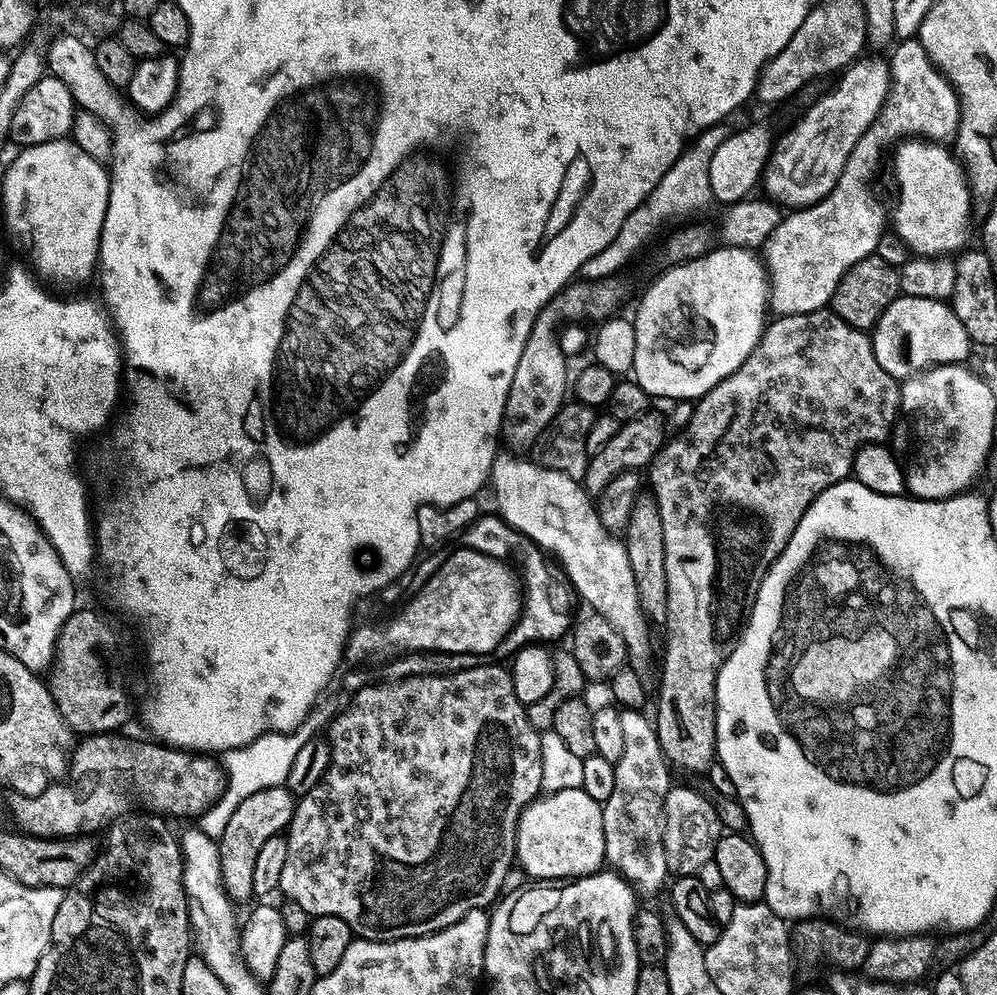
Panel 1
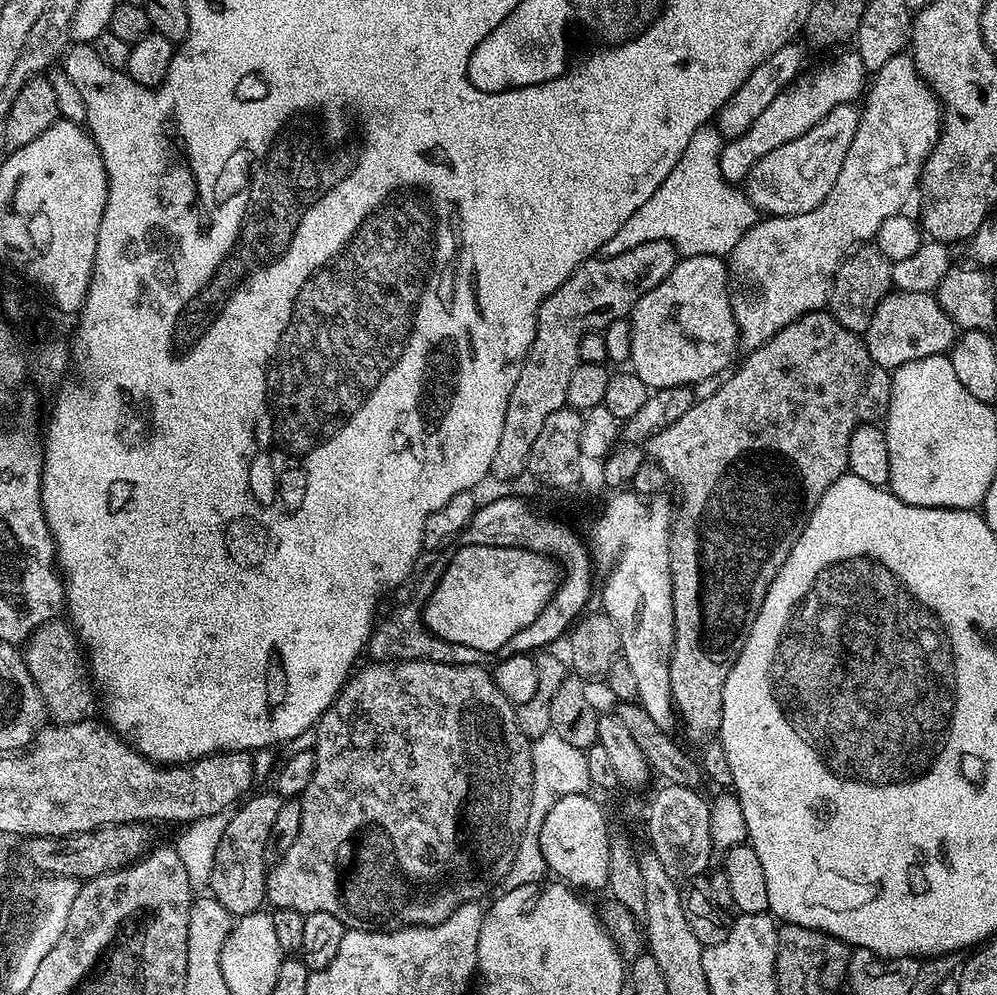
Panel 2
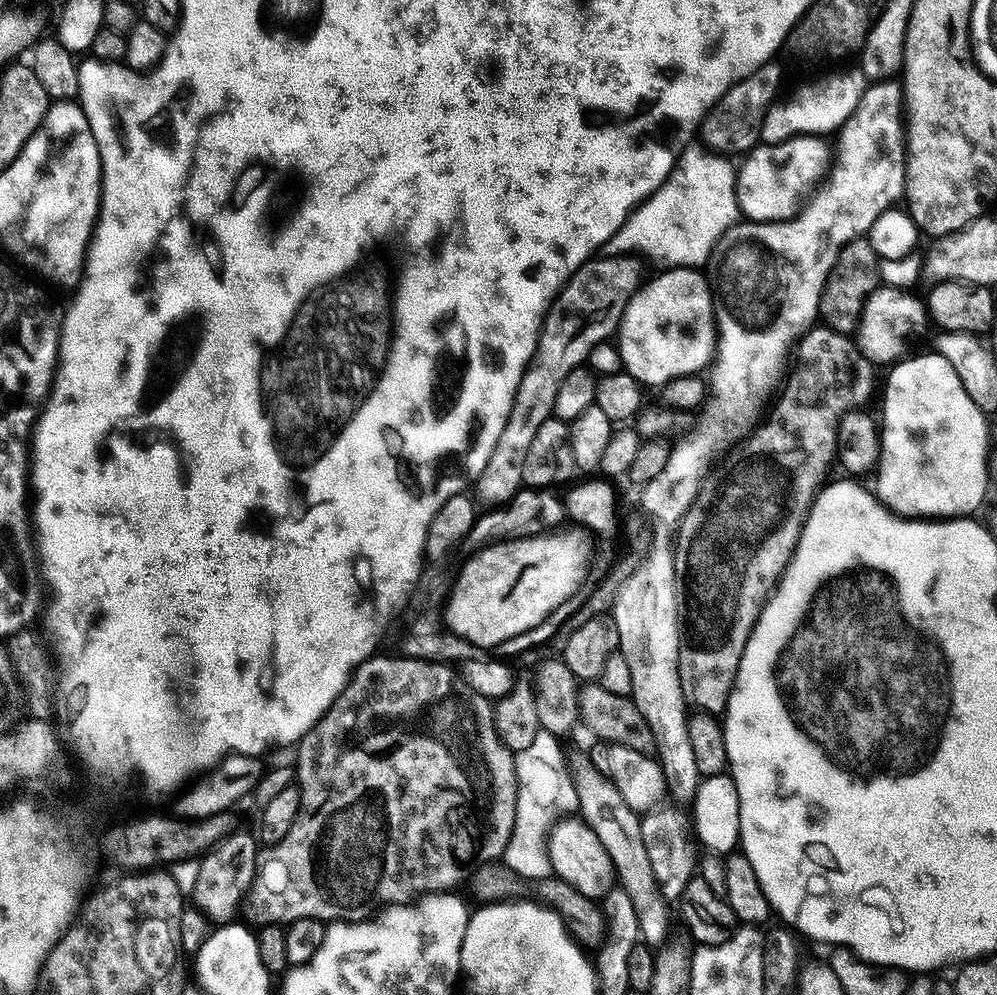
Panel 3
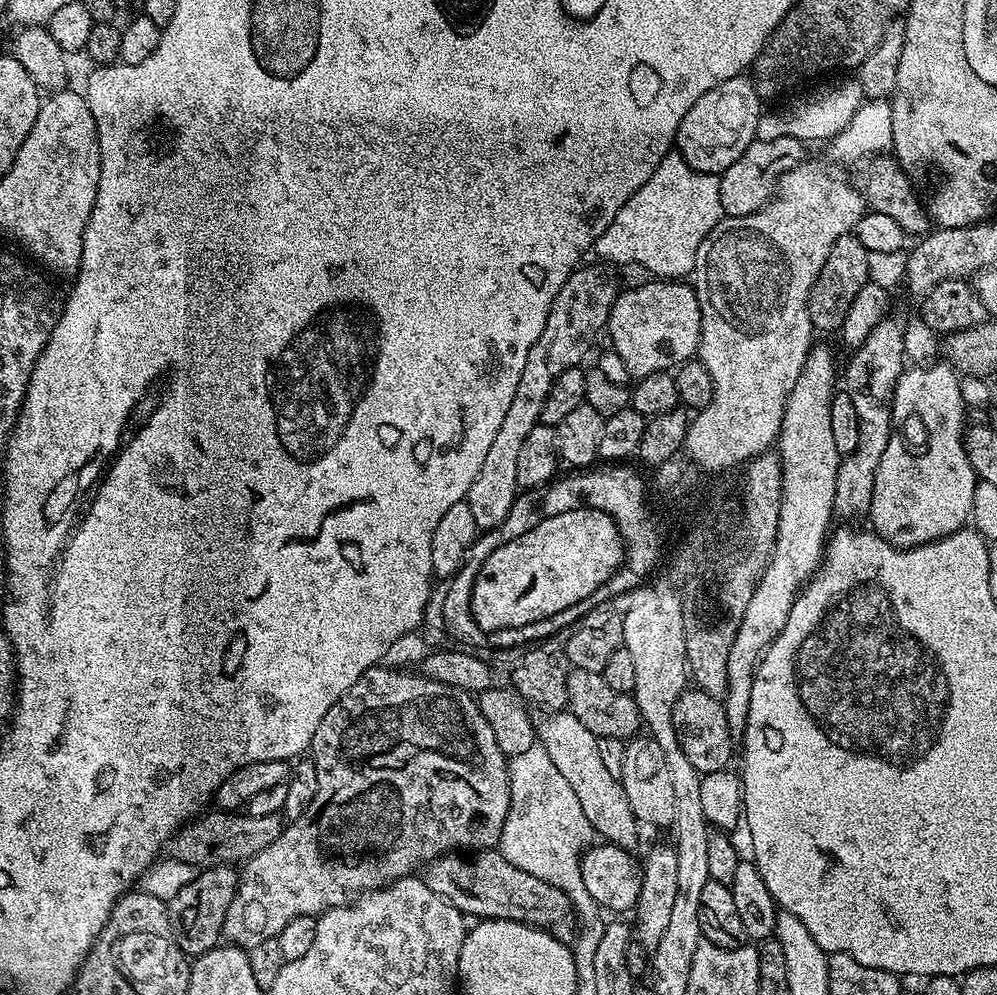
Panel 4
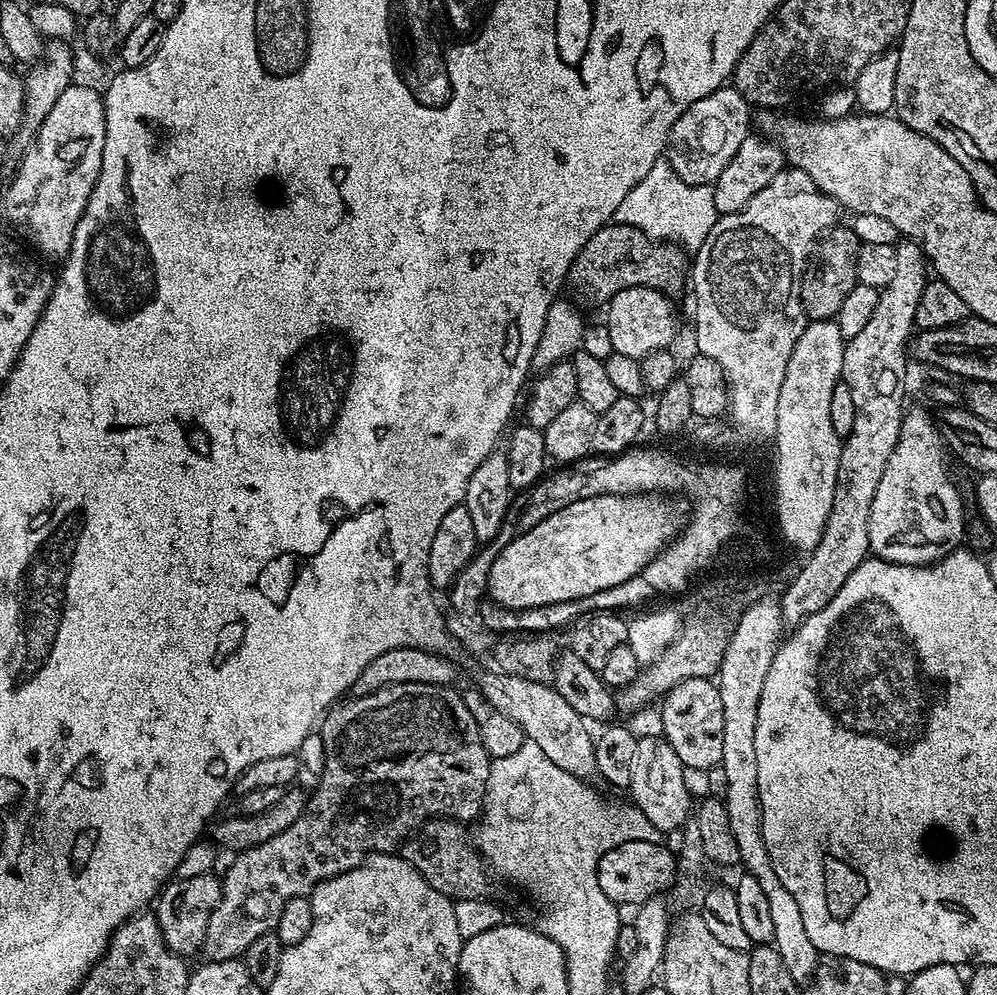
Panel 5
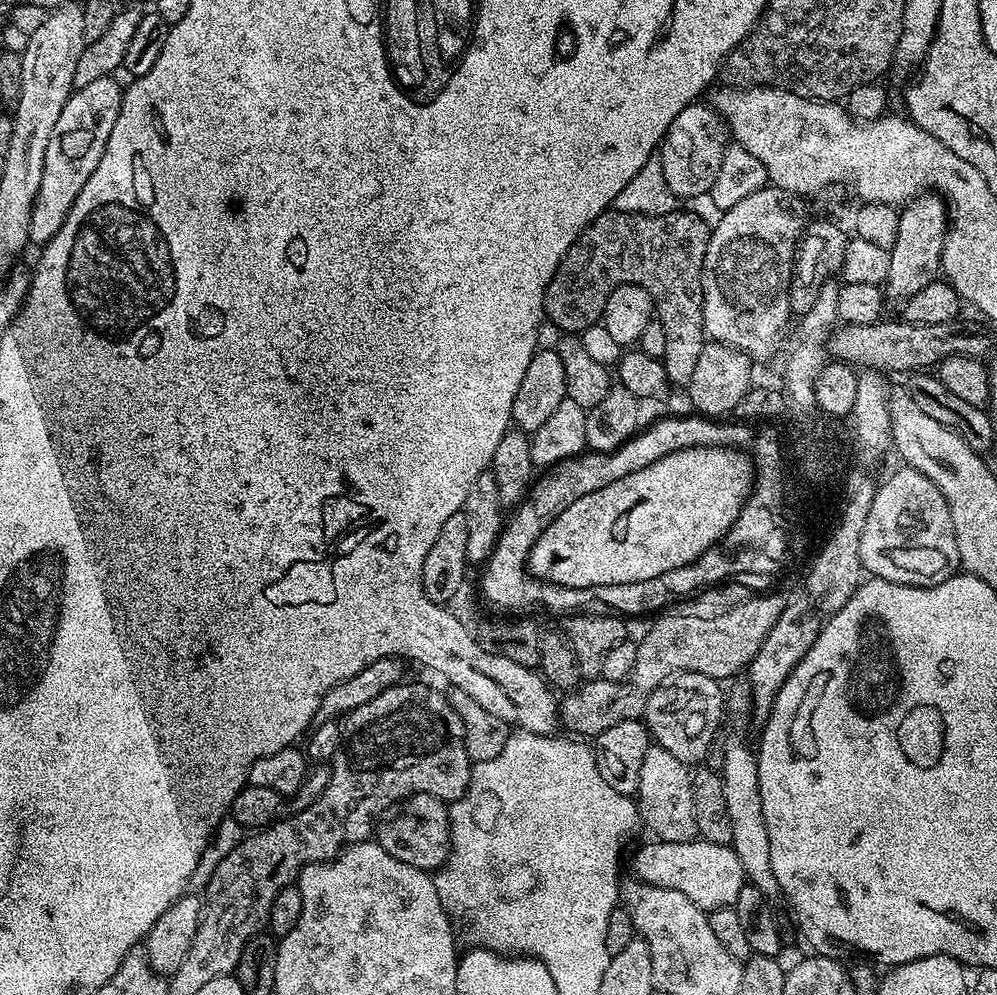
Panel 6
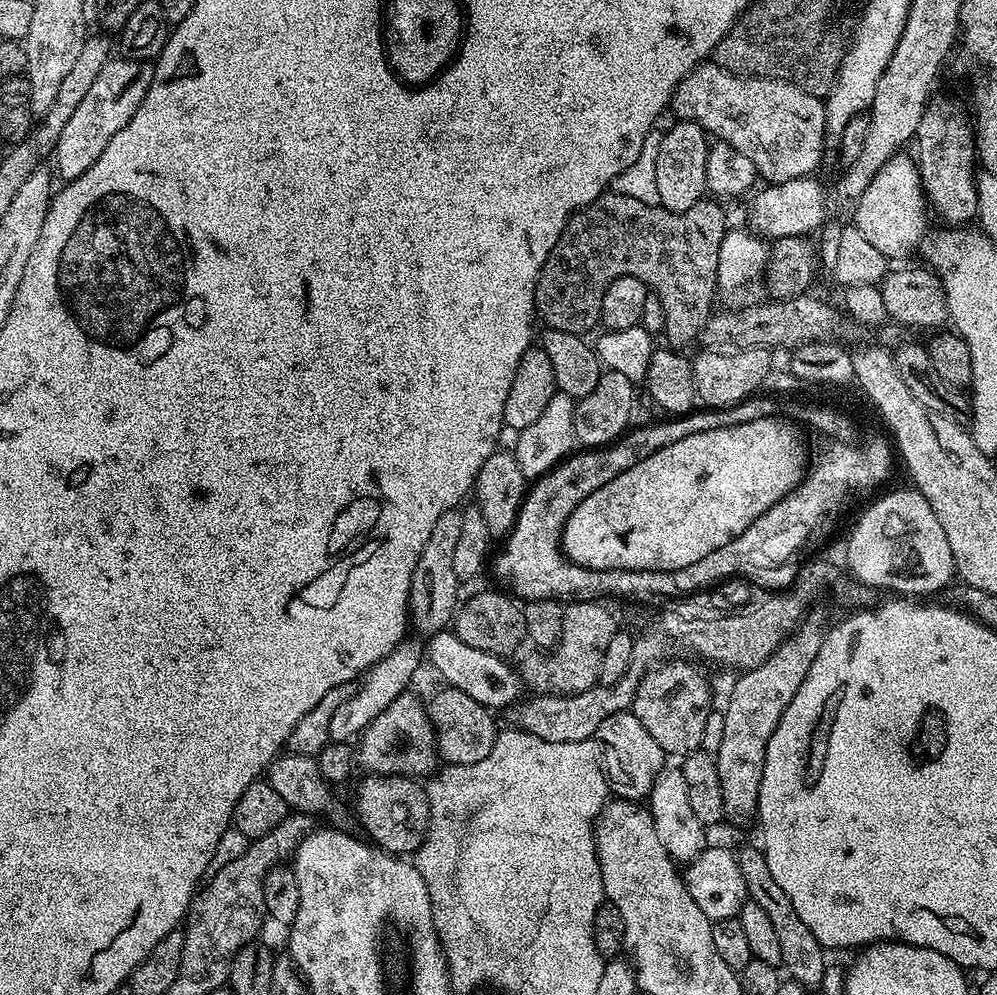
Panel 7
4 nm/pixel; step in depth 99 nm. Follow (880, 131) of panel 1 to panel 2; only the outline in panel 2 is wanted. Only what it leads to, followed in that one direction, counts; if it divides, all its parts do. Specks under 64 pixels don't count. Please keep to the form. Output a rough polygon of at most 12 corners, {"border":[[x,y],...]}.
{"border":[[911,55],[867,85],[834,190],[726,257],[739,343],[819,312],[940,141]]}

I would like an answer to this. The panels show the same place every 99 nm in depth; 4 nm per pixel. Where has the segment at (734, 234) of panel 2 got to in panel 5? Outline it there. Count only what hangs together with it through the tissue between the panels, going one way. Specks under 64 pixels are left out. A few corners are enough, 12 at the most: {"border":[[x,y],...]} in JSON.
{"border":[[662,158],[614,220],[695,250],[716,225],[713,185]]}

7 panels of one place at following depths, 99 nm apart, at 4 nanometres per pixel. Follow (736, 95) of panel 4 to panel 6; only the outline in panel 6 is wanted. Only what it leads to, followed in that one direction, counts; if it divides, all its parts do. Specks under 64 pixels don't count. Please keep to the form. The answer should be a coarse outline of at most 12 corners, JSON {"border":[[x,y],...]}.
{"border":[[687,104],[658,149],[668,189],[707,197],[722,170],[728,125]]}

